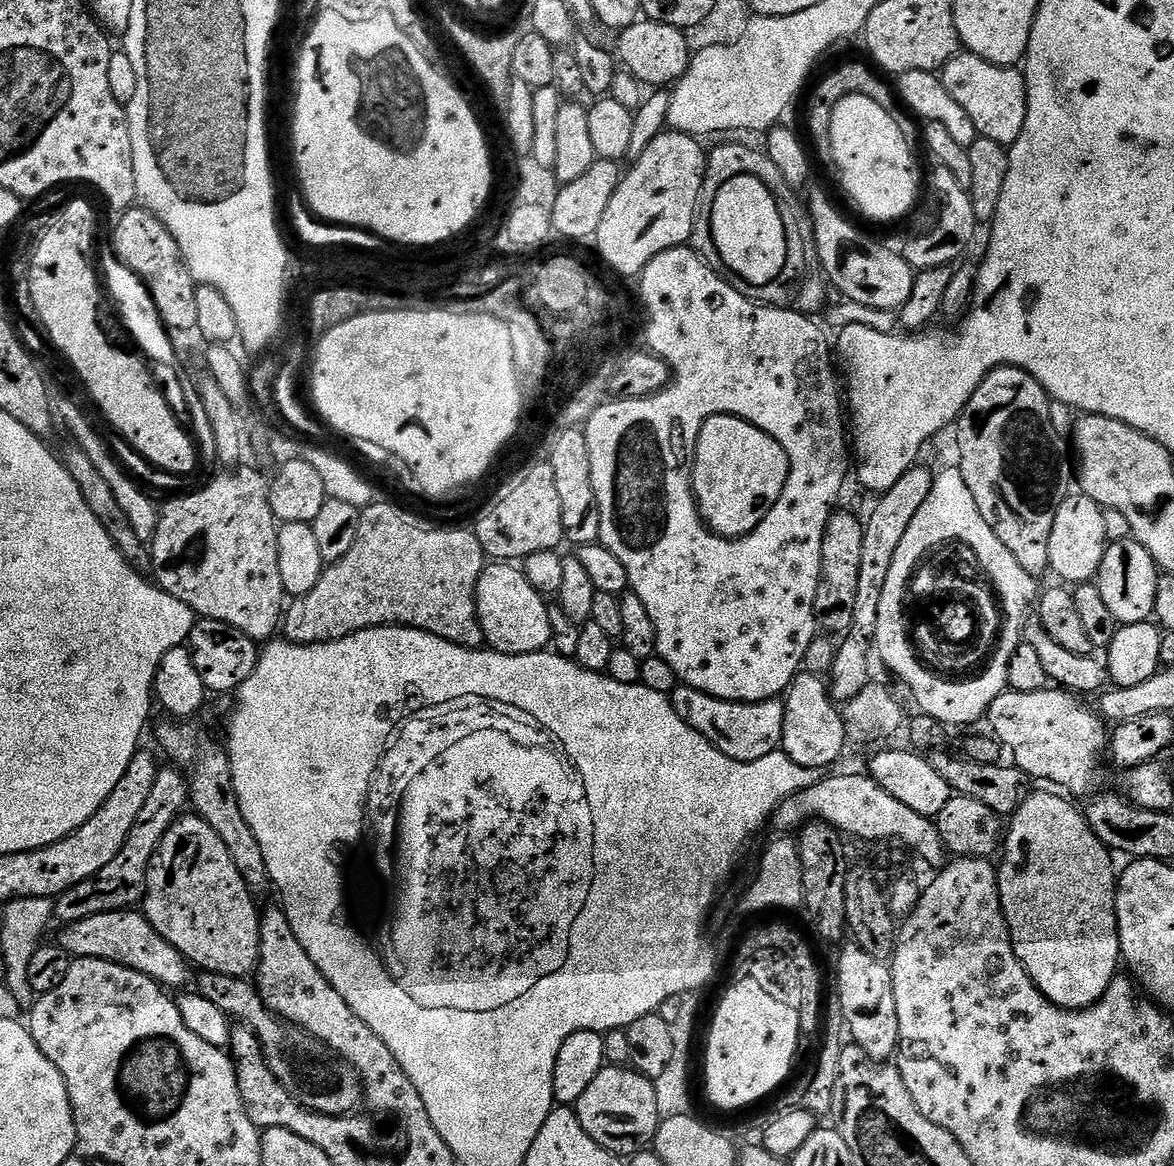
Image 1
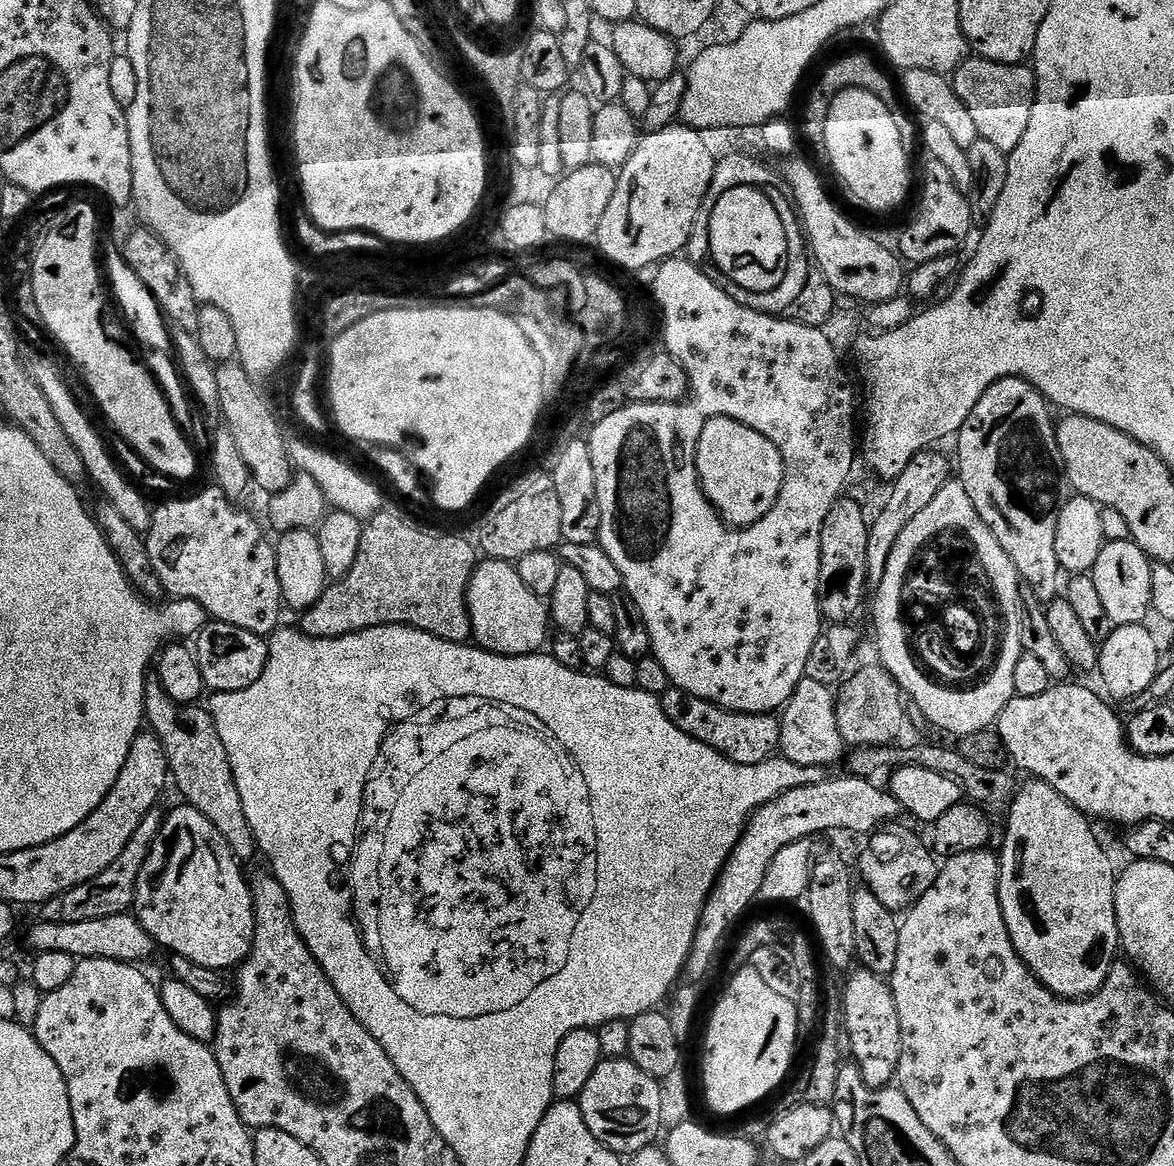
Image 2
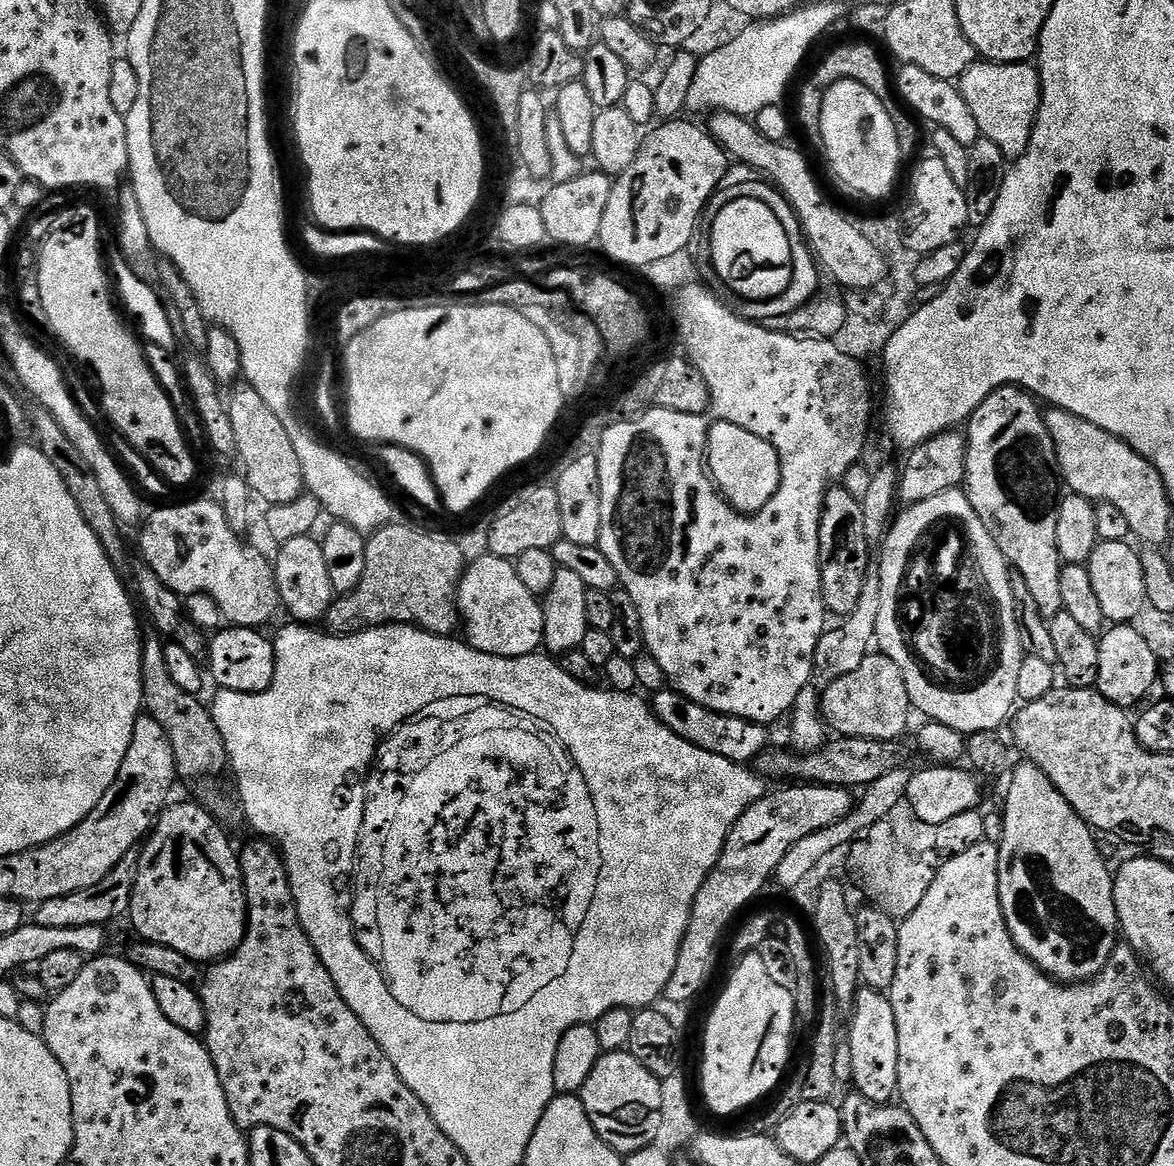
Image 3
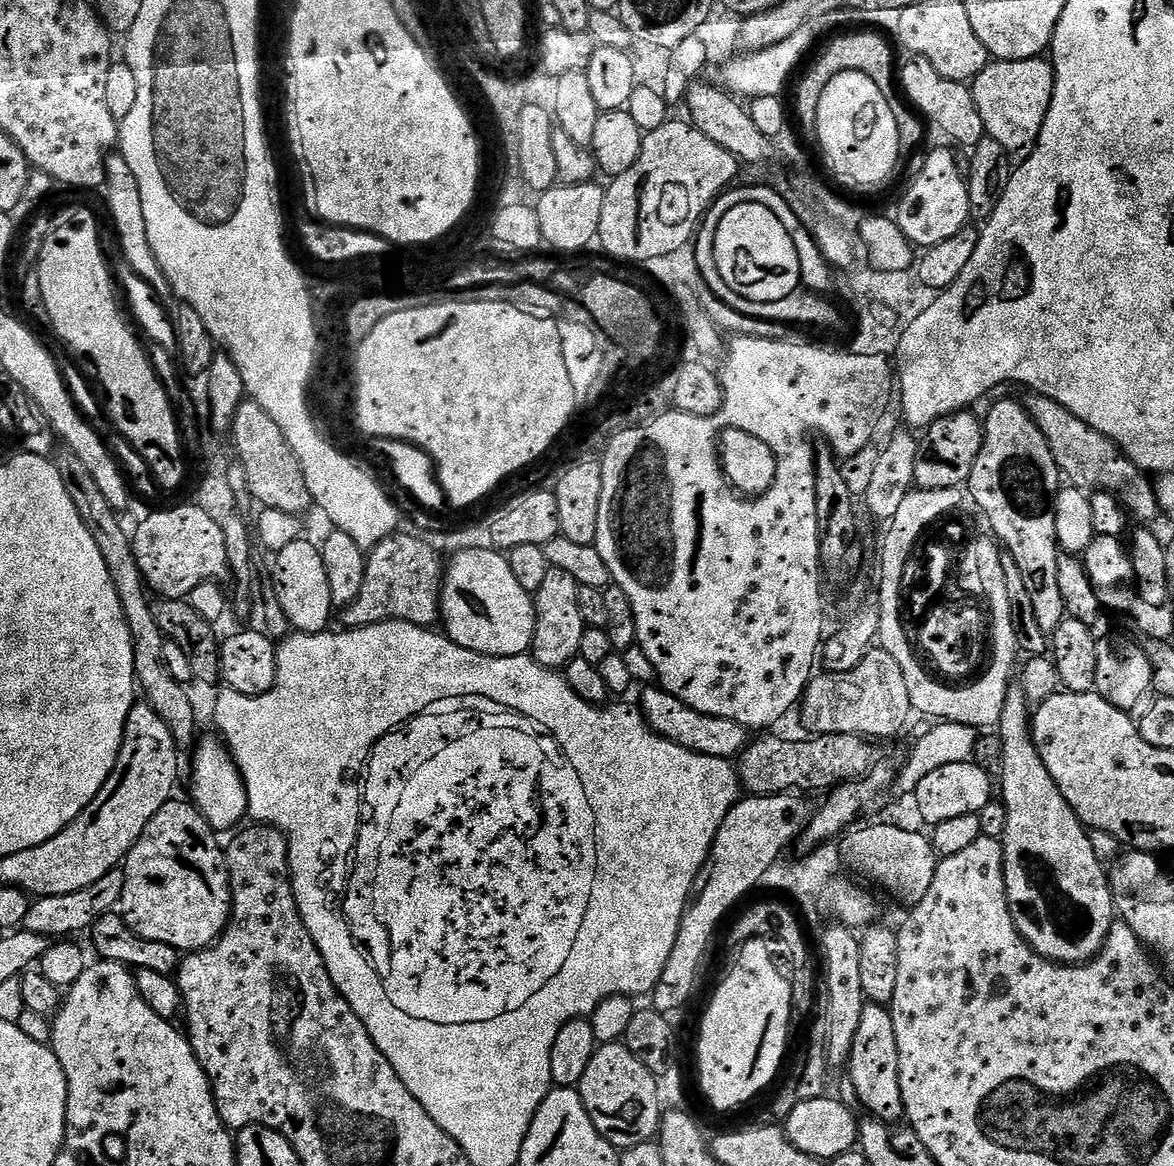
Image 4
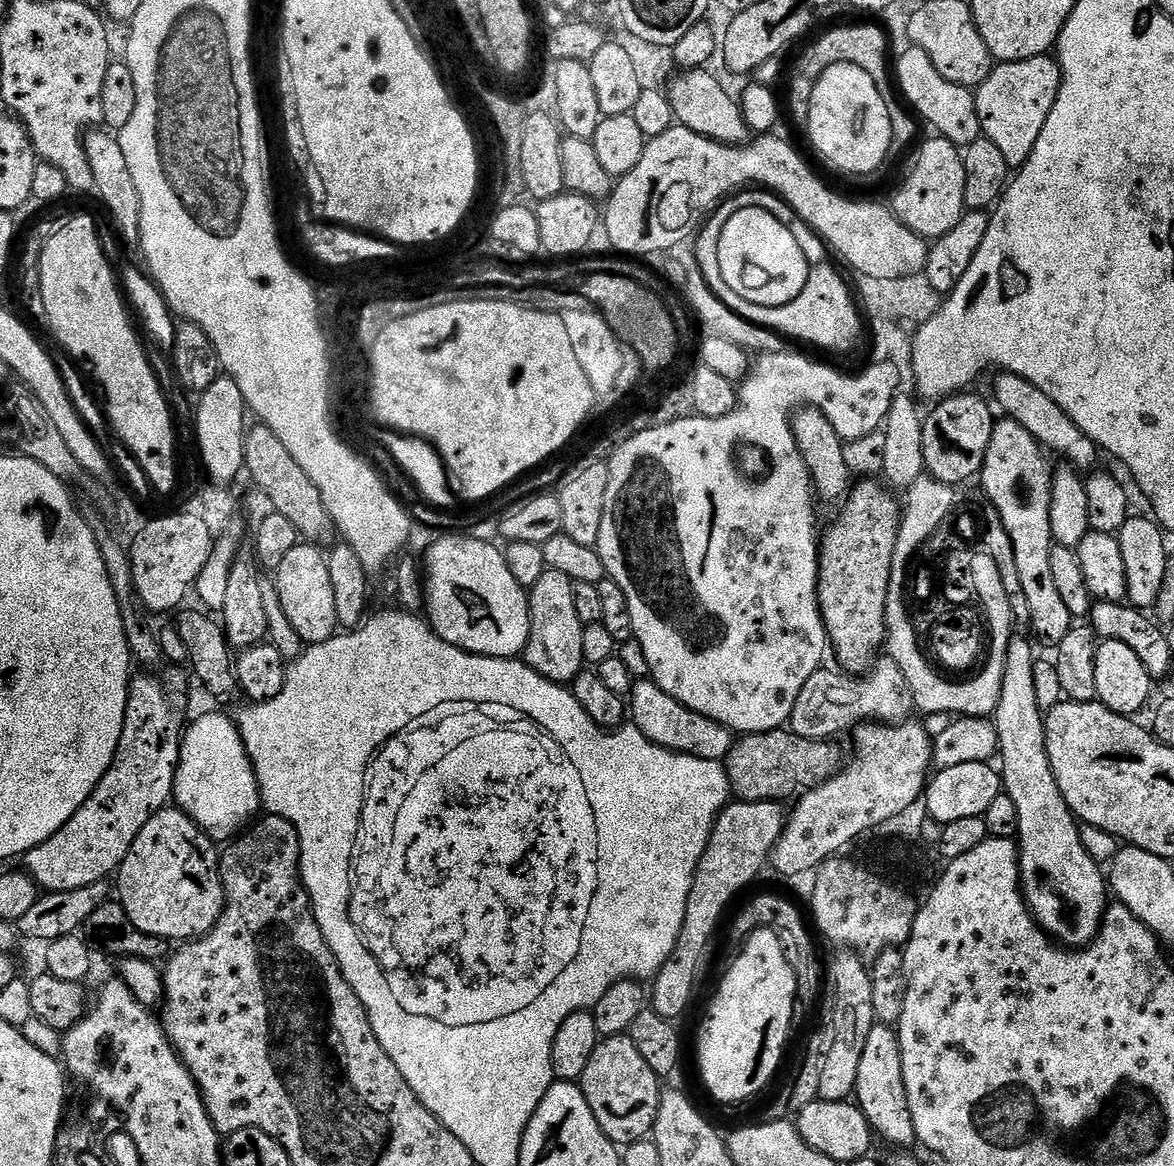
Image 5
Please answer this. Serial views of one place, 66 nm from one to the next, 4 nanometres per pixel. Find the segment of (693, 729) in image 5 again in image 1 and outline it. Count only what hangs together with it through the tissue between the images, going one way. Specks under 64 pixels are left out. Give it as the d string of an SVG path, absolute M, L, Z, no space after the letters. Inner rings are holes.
M677 686L671 692L670 699L674 710L678 710L678 718L688 726L694 726L706 742L710 742L726 758L734 758L738 762L754 762L758 758L766 758L766 754L777 751L783 742L783 722L786 710L783 703L754 702L726 702L706 694L702 690L694 690L687 686Z

